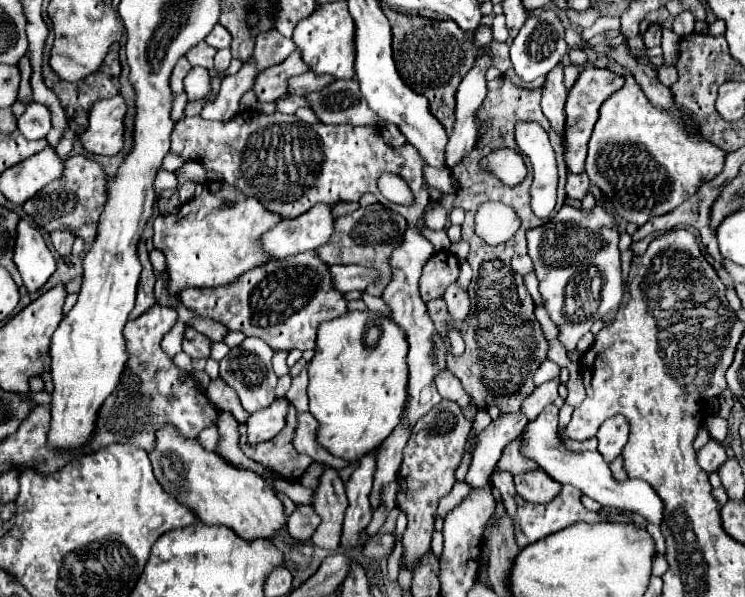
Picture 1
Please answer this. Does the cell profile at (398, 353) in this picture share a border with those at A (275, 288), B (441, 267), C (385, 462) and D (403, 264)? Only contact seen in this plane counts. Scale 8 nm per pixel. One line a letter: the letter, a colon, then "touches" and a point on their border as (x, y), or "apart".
A: touches (324, 322)
B: apart
C: touches (391, 433)
D: touches (406, 359)

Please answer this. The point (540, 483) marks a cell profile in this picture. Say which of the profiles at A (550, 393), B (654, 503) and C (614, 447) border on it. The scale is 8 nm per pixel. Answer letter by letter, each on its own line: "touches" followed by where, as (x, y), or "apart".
A: apart
B: touches (549, 476)
C: apart

